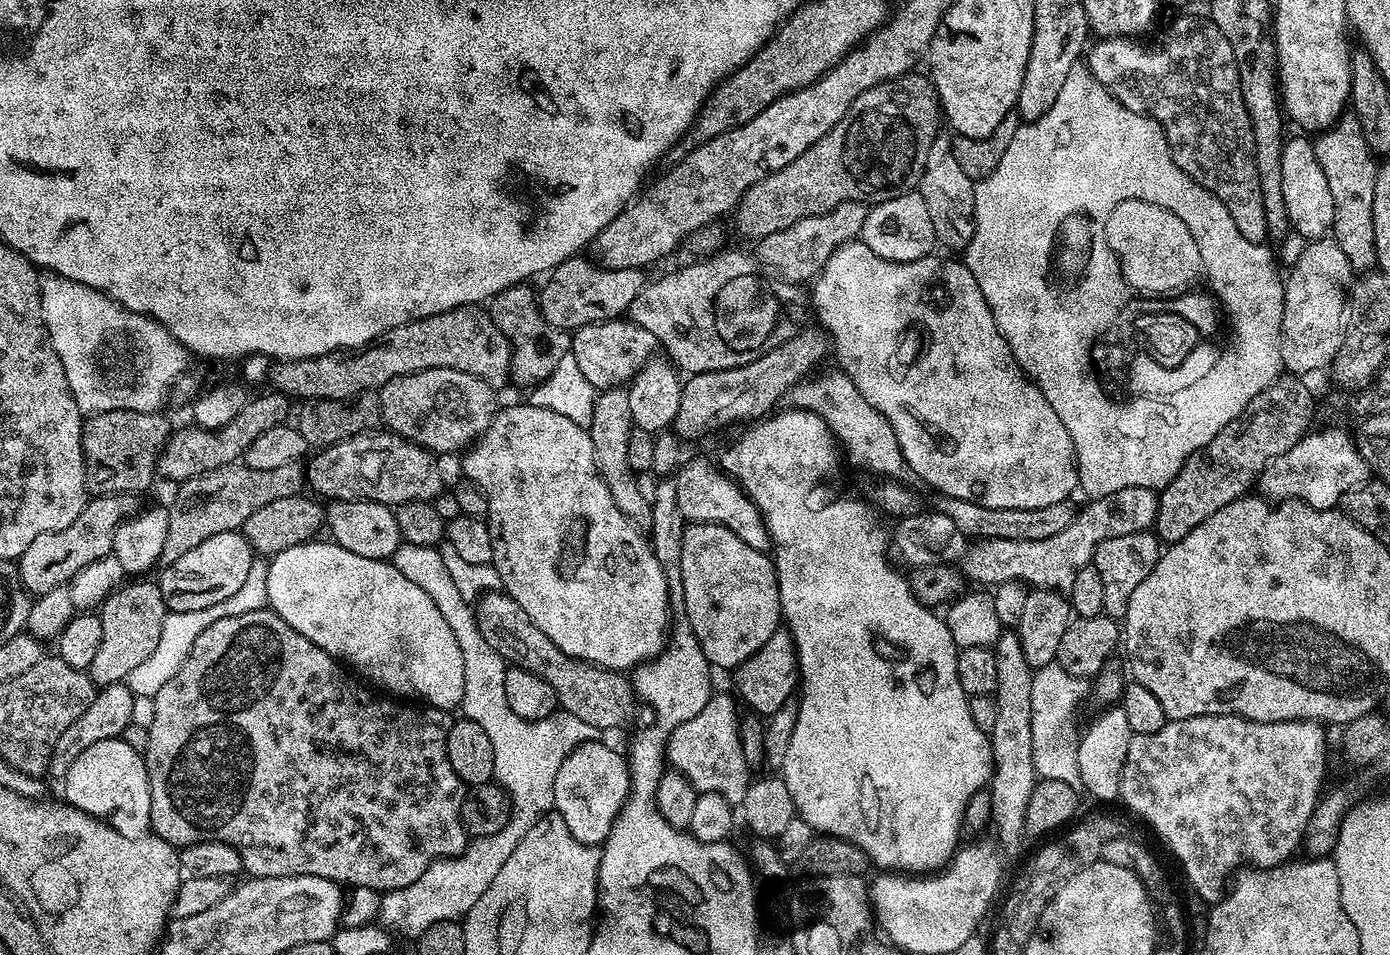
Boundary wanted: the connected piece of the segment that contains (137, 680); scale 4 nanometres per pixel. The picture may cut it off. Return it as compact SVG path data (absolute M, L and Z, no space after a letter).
M260 558L253 559L250 566L250 574L246 574L246 582L233 596L226 598L226 602L218 602L218 606L206 606L206 610L165 611L164 621L162 622L162 634L158 637L154 650L135 670L130 670L128 675L126 683L128 689L132 691L133 697L140 698L140 696L145 696L145 698L151 698L156 696L158 690L162 690L162 686L166 686L166 682L170 682L170 678L174 678L174 674L178 674L178 670L185 658L188 657L193 642L198 638L198 634L202 634L202 630L206 630L206 626L218 622L218 618L234 618L238 614L250 614L251 612L267 609L267 573L267 563Z

